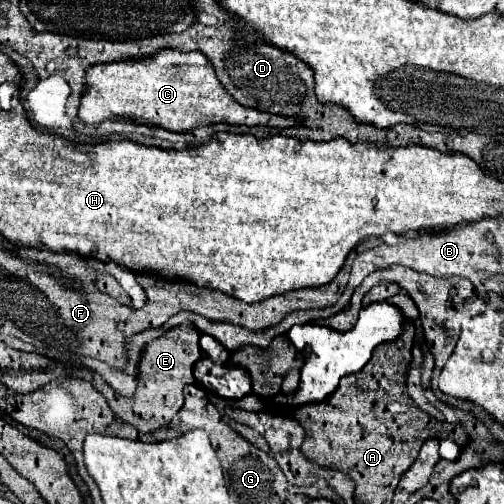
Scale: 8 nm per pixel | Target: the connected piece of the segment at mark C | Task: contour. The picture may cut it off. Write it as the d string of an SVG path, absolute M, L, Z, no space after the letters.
M160 49L154 55L146 55L140 59L124 59L124 61L114 61L114 63L100 63L92 65L86 69L86 87L80 97L80 107L78 107L78 119L86 125L100 125L104 121L132 121L132 123L148 123L156 127L164 127L168 131L178 131L178 133L188 133L196 127L204 125L218 125L218 123L228 123L228 125L270 125L278 129L286 127L296 127L302 125L304 121L300 117L282 117L282 115L272 115L264 113L252 107L240 105L220 83L216 77L212 63L208 57L204 57L200 51L178 51L178 49Z

